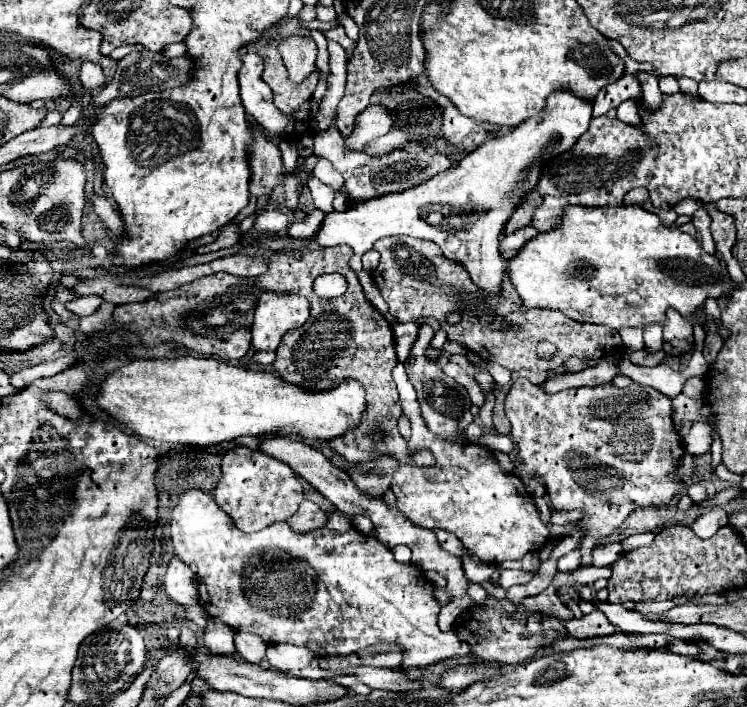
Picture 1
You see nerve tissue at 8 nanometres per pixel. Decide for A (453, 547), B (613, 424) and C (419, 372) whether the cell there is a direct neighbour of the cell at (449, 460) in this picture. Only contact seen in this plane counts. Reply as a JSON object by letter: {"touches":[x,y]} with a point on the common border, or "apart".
{"A":{"touches":[455,535]},"B":{"touches":[517,476]},"C":{"touches":[421,414]}}

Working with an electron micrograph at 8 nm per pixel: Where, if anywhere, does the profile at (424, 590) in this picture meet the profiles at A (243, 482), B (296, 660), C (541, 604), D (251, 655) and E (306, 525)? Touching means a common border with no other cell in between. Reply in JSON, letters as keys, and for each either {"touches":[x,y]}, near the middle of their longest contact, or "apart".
{"A":{"touches":[235,522]},"B":{"touches":[296,645]},"C":"apart","D":{"touches":[254,633]},"E":{"touches":[305,531]}}

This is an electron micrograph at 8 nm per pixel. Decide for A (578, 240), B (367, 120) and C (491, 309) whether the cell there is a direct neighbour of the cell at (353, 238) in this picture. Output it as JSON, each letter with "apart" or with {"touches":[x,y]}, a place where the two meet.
{"A":{"touches":[504,267]},"B":"apart","C":{"touches":[420,238]}}

